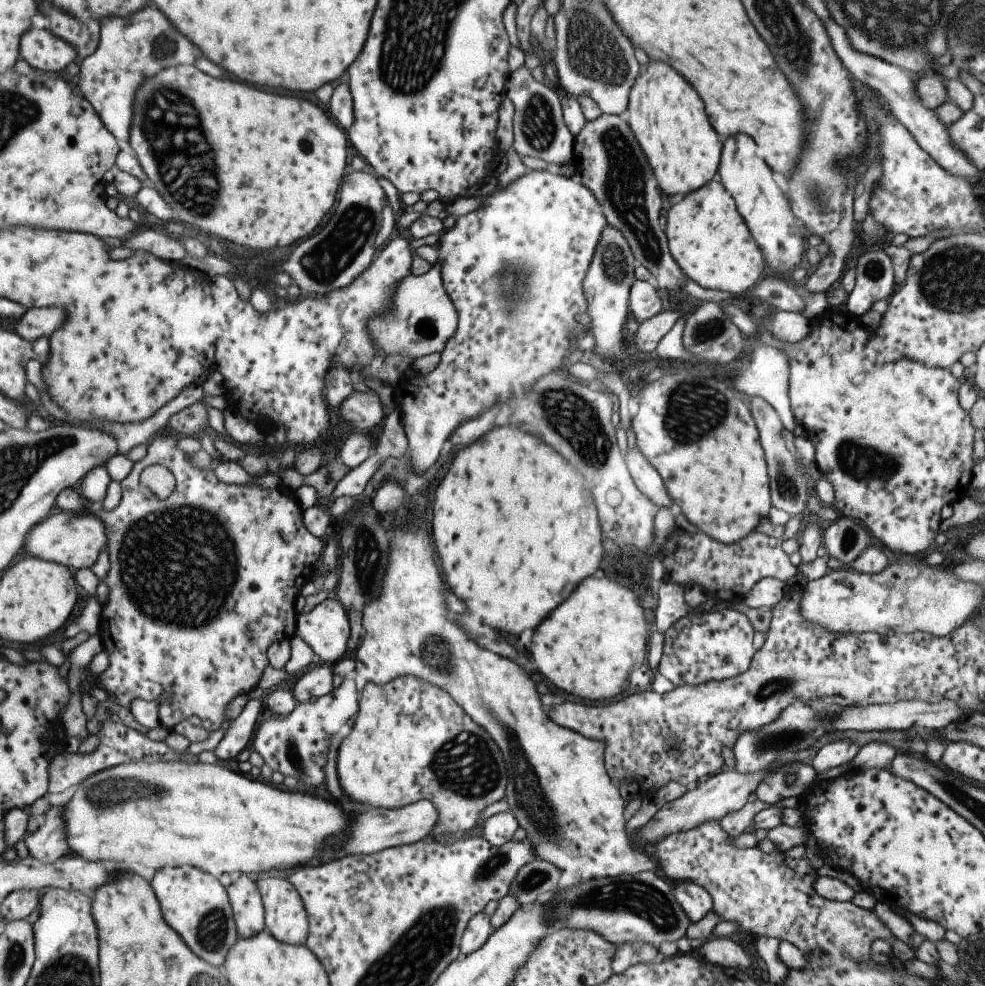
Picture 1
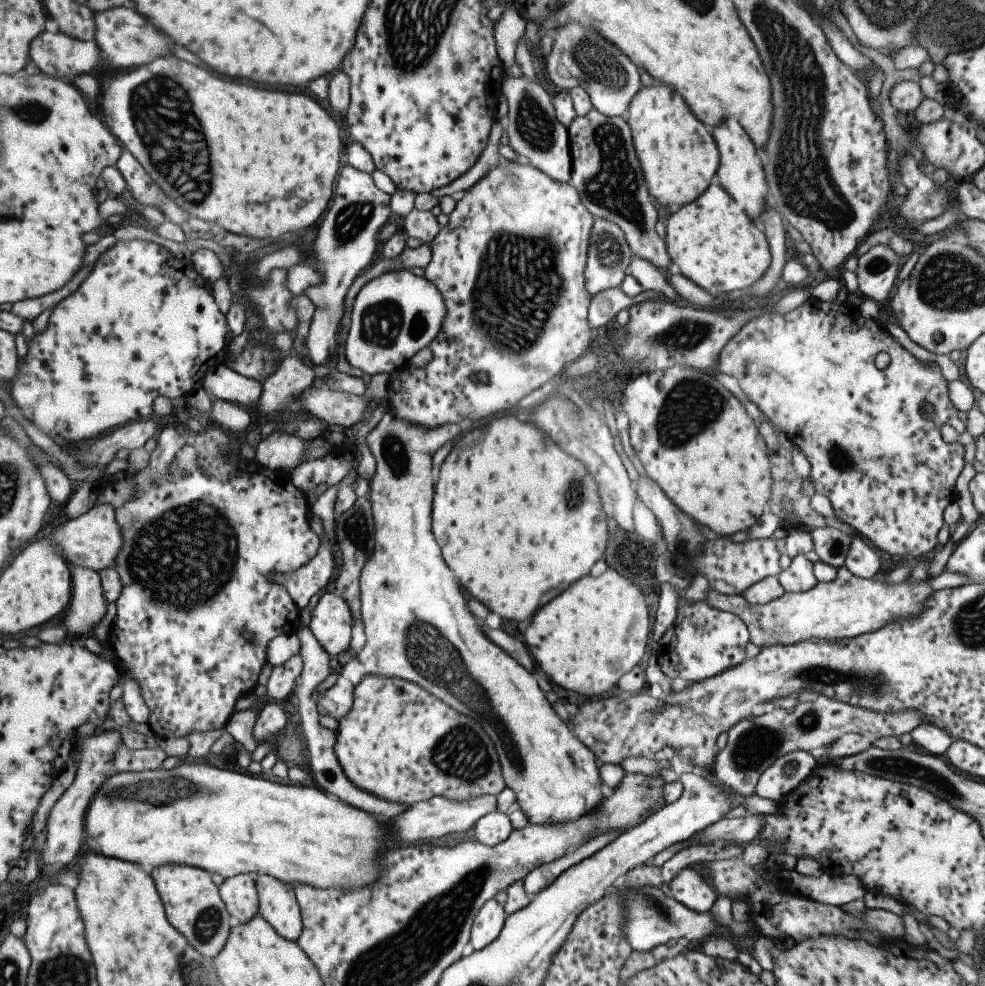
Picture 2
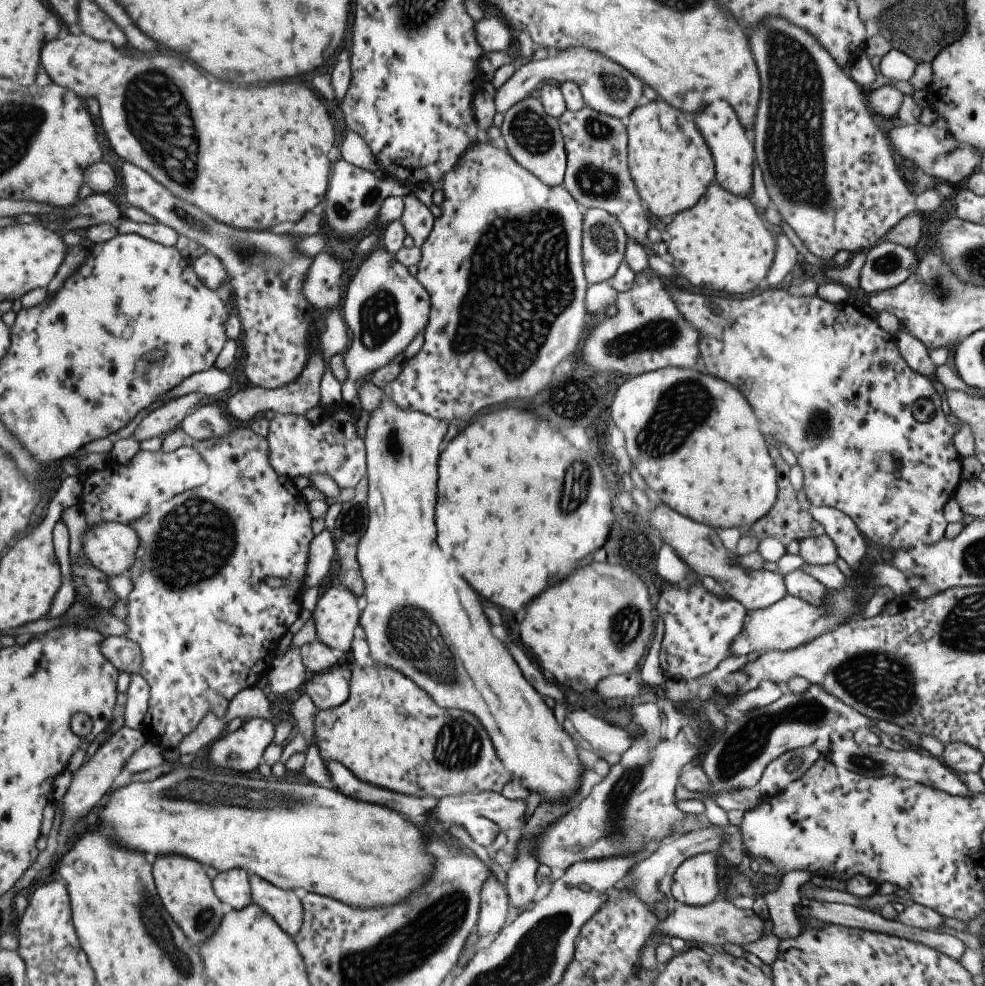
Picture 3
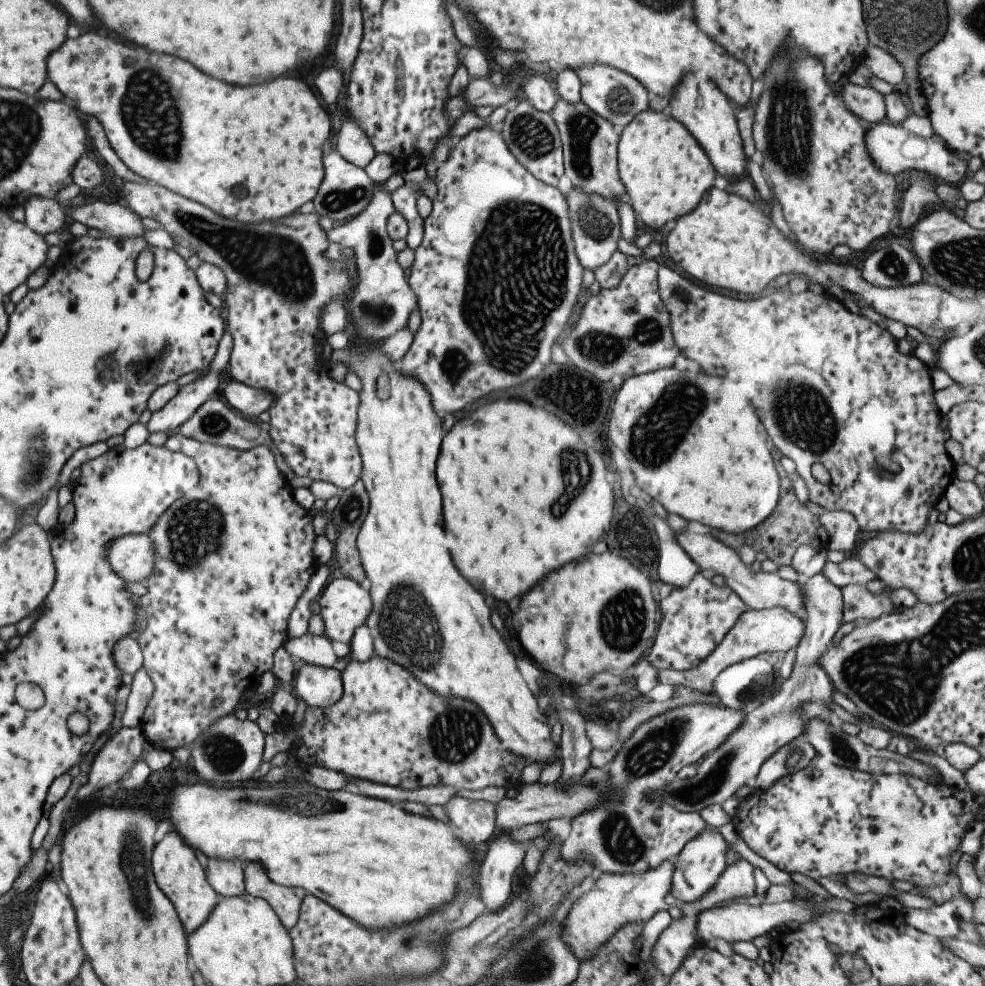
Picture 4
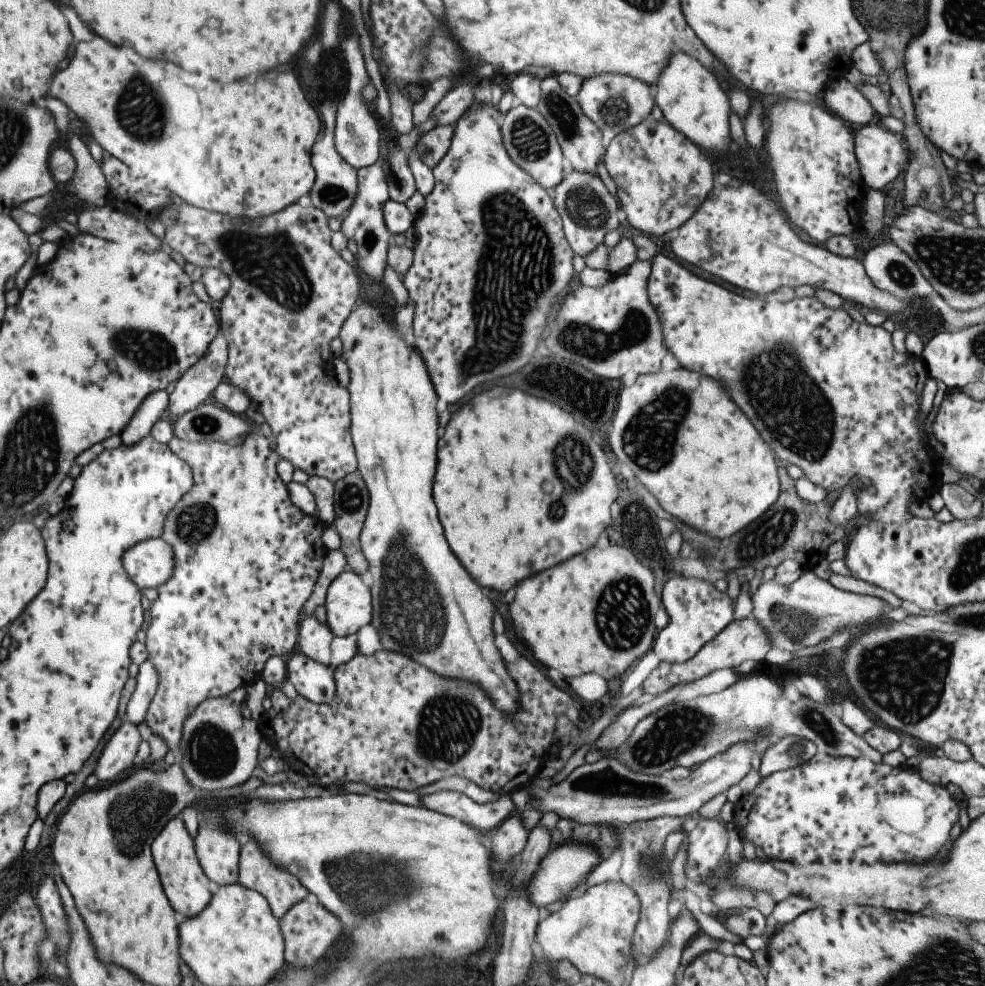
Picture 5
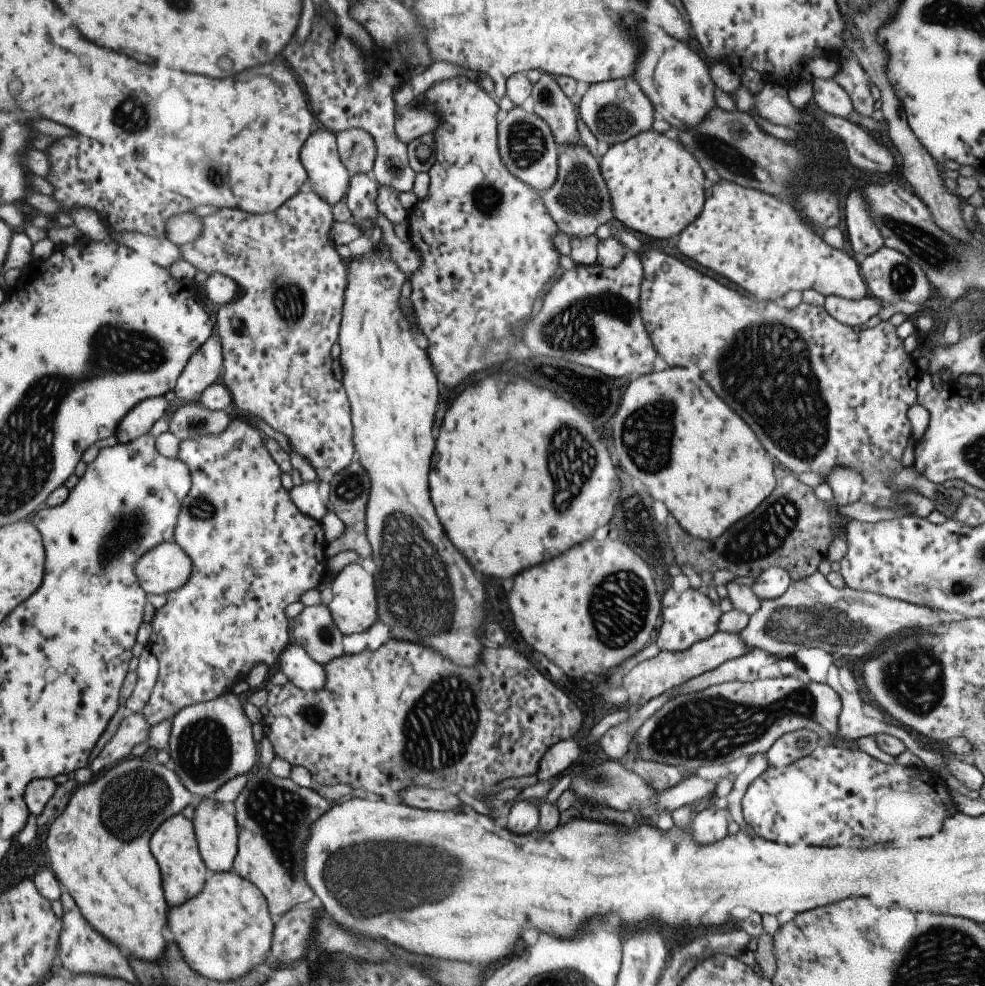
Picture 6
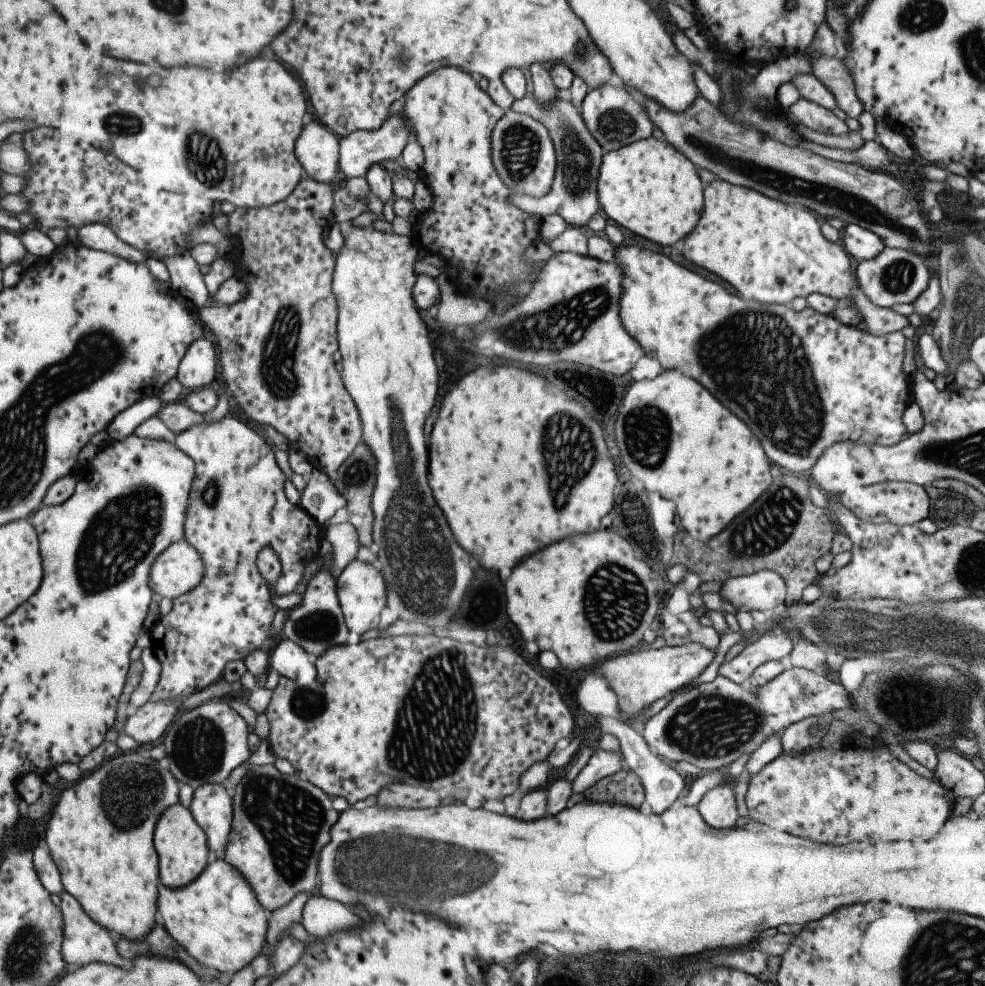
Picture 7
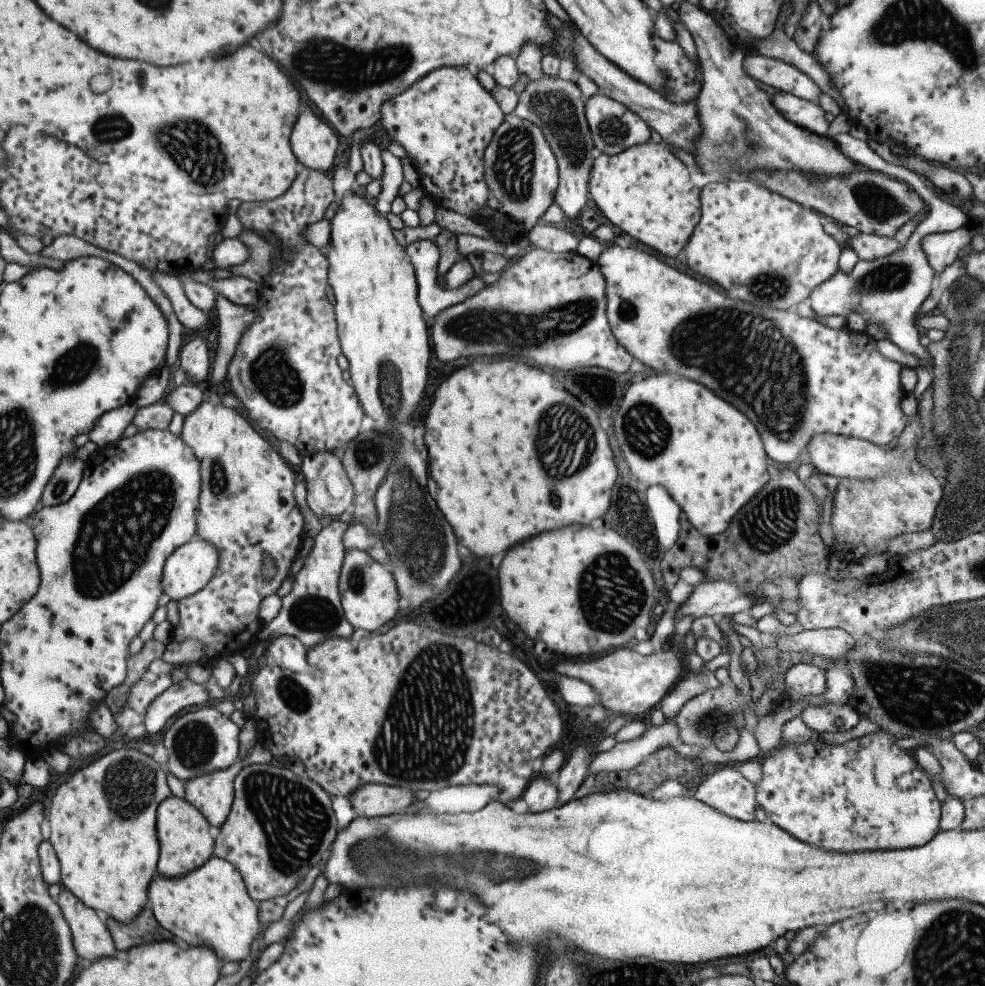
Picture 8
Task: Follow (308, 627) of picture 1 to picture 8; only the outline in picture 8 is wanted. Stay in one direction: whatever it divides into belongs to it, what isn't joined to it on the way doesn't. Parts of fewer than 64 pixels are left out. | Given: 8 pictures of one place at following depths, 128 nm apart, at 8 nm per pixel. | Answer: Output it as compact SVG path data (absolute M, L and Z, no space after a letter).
M353 548L344 552L338 578L338 593L345 620L354 629L375 631L385 622L393 620L399 612L399 592L392 574L363 550Z

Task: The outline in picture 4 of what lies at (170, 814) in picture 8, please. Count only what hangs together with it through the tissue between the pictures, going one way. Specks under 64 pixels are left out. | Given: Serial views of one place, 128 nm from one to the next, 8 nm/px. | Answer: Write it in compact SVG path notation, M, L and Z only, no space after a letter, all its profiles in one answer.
M169 831L152 848L151 868L159 890L171 902L179 916L184 933L191 934L205 922L218 898L218 894L207 882L205 871L197 861L194 850L181 840L177 832Z

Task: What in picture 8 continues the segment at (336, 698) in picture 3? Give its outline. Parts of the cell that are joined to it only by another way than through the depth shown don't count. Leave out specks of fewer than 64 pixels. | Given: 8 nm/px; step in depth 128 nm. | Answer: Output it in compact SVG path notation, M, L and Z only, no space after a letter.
M273 635L265 646L266 656L269 662L279 668L307 674L307 662L305 662L306 648L295 636Z

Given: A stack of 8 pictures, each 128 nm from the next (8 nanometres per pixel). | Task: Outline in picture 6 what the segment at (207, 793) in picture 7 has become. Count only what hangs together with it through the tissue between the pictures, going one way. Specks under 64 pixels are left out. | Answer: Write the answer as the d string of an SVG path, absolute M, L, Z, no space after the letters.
M210 795L201 797L191 819L197 850L209 873L232 871L236 854L235 819Z

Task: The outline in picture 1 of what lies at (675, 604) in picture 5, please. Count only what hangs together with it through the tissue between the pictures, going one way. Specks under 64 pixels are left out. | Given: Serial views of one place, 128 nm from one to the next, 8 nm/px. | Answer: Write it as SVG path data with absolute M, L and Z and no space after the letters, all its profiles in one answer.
M730 607L705 615L683 616L663 633L663 653L654 672L674 687L695 687L734 678L750 666L756 652L753 650L753 634L746 616Z

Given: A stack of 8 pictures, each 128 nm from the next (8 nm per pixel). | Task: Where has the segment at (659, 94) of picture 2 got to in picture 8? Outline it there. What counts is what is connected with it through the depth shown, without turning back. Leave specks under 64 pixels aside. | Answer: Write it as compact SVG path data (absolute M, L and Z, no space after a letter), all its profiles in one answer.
M651 140L645 144L631 146L613 156L599 153L593 160L587 180L587 193L599 214L631 238L669 258L677 258L681 248L687 244L694 226L699 222L699 191L700 189L689 179L686 166L677 159L677 156L671 154L662 142L653 143Z

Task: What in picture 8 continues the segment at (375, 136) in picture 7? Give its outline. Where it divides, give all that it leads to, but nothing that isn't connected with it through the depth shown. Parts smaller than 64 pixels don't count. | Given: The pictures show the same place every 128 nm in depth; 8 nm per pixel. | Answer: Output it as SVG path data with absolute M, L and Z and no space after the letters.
M387 149L380 150L383 174L381 176L380 192L375 202L375 212L385 215L390 212L389 204L398 194L400 184L404 181L401 176L401 165L398 157L389 153Z

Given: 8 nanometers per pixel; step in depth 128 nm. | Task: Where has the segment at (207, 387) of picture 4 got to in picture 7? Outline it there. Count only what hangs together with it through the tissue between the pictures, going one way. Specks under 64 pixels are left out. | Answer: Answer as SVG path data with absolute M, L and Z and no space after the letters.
M195 339L179 360L175 377L187 388L207 387L217 379L217 352L209 340Z

